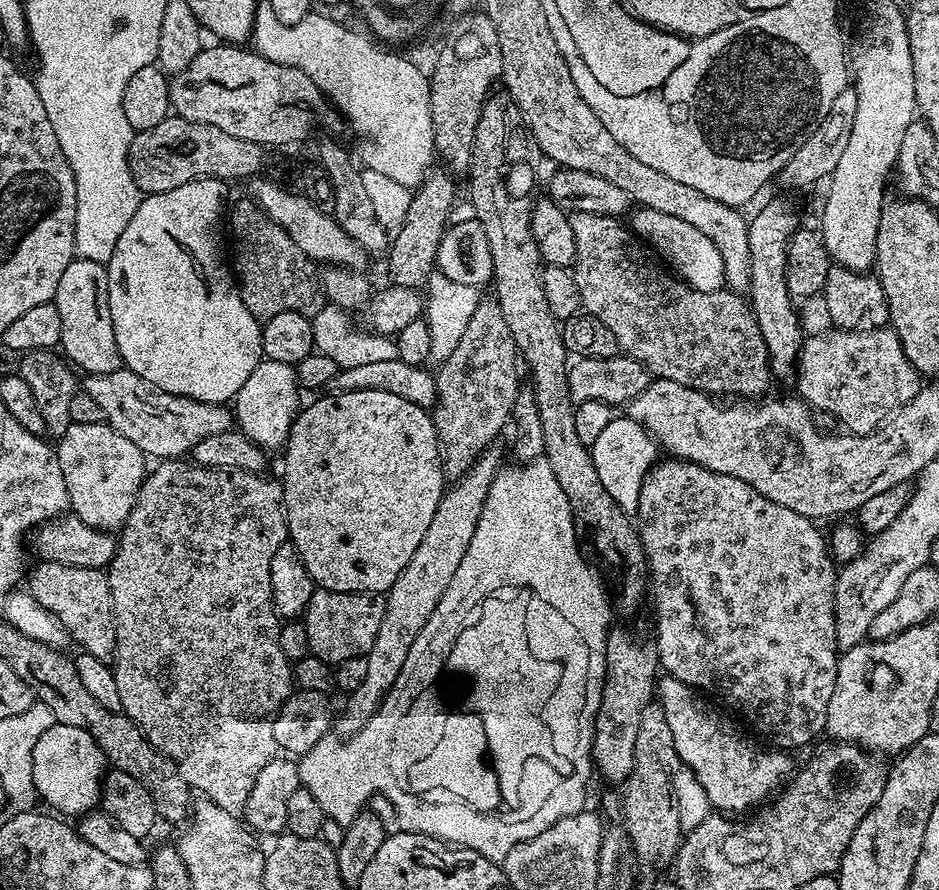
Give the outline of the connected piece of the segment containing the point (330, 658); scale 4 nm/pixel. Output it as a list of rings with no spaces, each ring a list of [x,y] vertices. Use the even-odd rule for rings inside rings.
[[[329,588],[313,591],[302,617],[309,653],[333,666],[346,658],[367,656],[374,638],[378,638],[378,626],[382,626],[384,602],[379,592],[331,592]]]

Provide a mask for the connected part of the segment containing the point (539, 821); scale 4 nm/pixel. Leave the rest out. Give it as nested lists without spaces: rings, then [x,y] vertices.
[[[579,778],[567,780],[556,788],[554,798],[549,799],[548,804],[540,808],[540,813],[534,818],[532,824],[530,822],[514,822],[513,825],[493,823],[488,816],[479,815],[474,810],[470,810],[470,806],[458,804],[430,806],[429,803],[425,803],[424,812],[420,812],[420,820],[424,820],[424,824],[420,824],[420,832],[439,840],[446,840],[448,843],[462,848],[473,848],[478,850],[478,854],[482,854],[486,858],[502,862],[514,846],[542,834],[542,830],[550,830],[550,826],[554,826],[554,822],[558,822],[562,818],[585,811],[587,804],[584,803],[587,800],[587,782],[579,780]]]

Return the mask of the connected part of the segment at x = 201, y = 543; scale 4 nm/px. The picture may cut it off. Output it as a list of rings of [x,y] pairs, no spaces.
[[[164,458],[159,461],[156,469],[149,471],[145,475],[142,486],[138,490],[138,498],[134,502],[134,510],[126,518],[124,527],[119,529],[116,542],[116,553],[111,564],[106,571],[110,582],[110,594],[114,602],[114,622],[116,623],[116,655],[112,664],[114,682],[118,682],[118,695],[122,698],[122,711],[125,716],[129,716],[133,722],[140,727],[140,733],[149,740],[150,743],[162,754],[166,754],[178,766],[178,774],[186,781],[189,788],[197,793],[203,794],[207,799],[213,800],[222,810],[233,814],[243,813],[246,802],[250,798],[250,790],[254,790],[254,781],[258,778],[258,773],[262,771],[262,766],[270,762],[277,755],[278,747],[274,740],[274,726],[272,723],[278,715],[281,706],[286,702],[289,695],[294,691],[294,668],[293,665],[282,654],[282,646],[278,646],[280,637],[281,617],[277,616],[272,601],[272,591],[270,590],[270,562],[274,558],[274,553],[278,551],[278,546],[282,546],[288,540],[288,510],[284,507],[284,486],[283,483],[267,480],[267,475],[258,472],[247,472],[237,468],[203,468],[198,463],[188,458]]]

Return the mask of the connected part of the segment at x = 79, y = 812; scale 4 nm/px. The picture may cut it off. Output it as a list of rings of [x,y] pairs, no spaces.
[[[54,723],[50,730],[46,730],[46,734],[42,734],[42,738],[38,738],[38,742],[34,742],[36,795],[52,807],[49,809],[65,817],[79,818],[99,805],[105,775],[103,750],[98,742],[94,742],[94,738],[90,738],[90,734],[86,734],[86,730],[78,730],[78,726]]]

